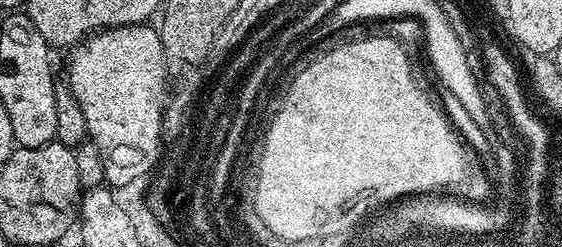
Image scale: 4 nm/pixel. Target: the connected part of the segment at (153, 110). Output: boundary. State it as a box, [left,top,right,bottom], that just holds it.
[66,23,166,189]

